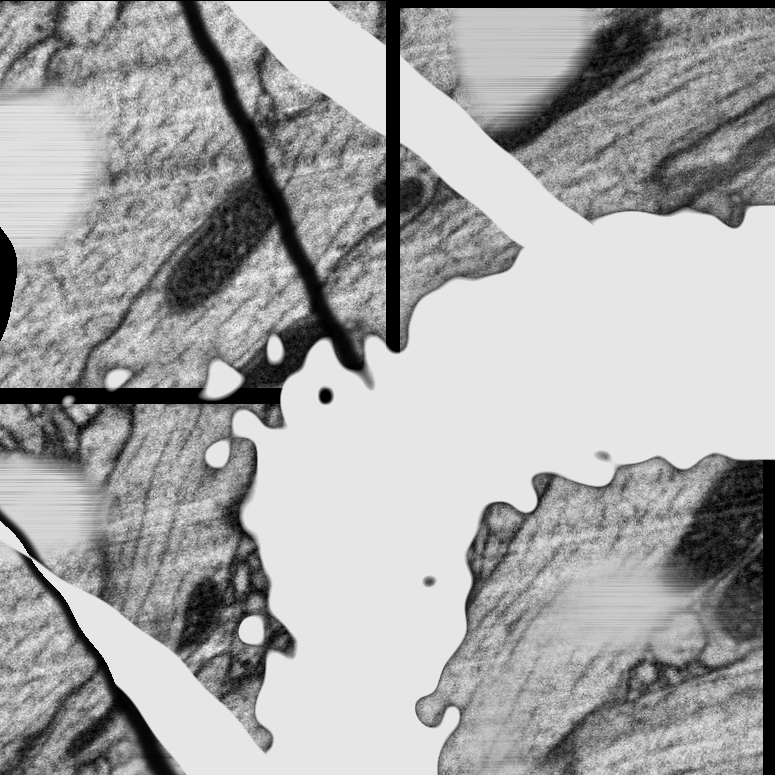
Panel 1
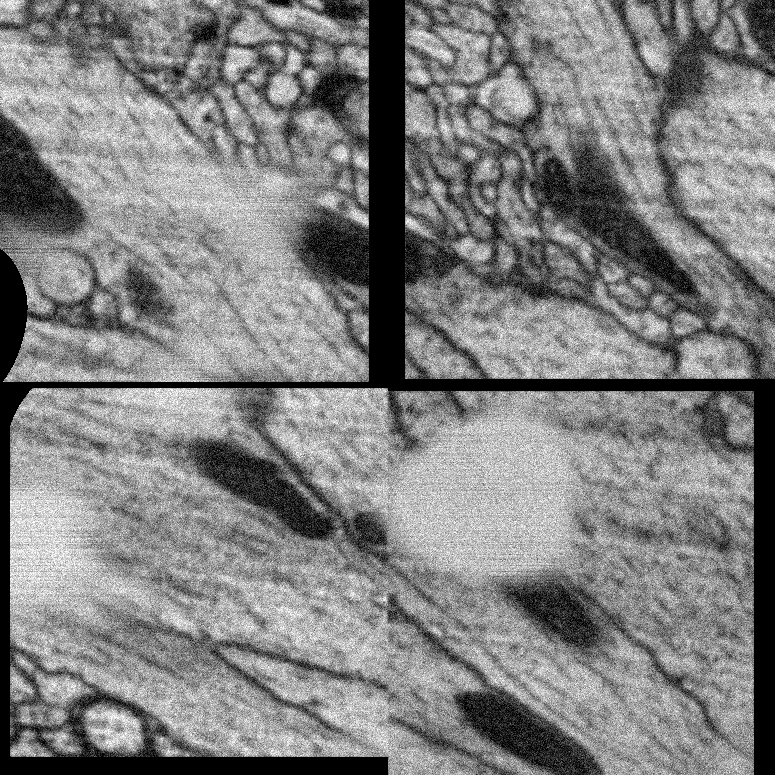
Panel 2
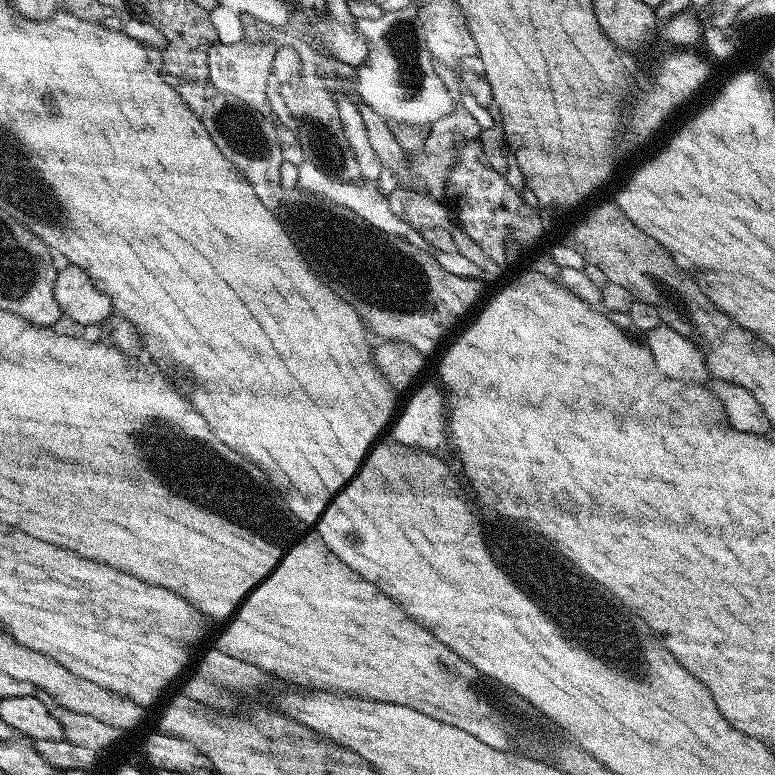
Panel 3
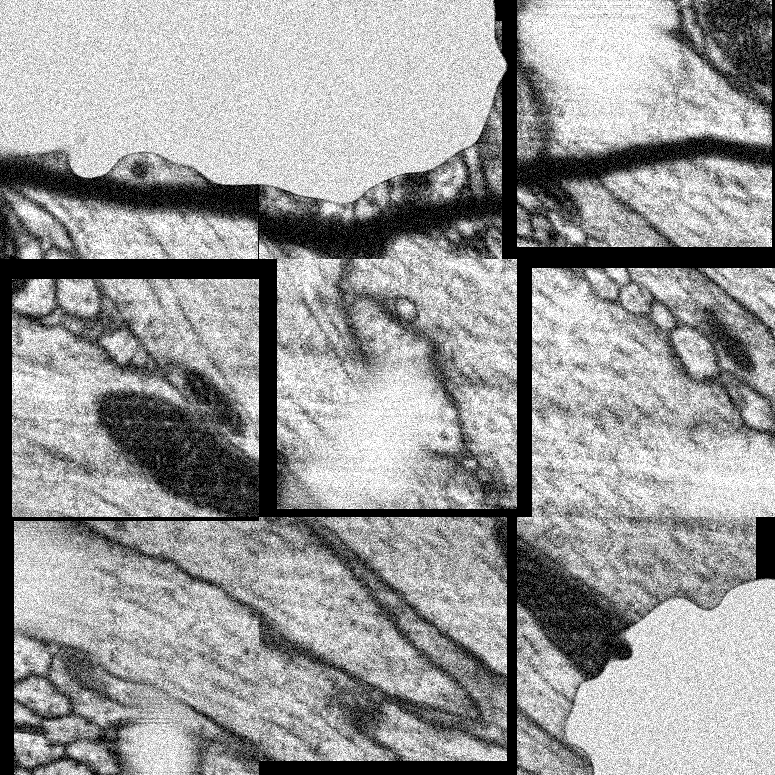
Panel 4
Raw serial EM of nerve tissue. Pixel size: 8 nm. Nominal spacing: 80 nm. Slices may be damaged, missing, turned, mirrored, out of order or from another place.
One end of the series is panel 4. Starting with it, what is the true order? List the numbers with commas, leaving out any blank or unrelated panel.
4, 3, 1, 2

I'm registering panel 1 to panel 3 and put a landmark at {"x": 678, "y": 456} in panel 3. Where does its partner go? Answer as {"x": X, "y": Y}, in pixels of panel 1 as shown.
{"x": 105, "y": 106}

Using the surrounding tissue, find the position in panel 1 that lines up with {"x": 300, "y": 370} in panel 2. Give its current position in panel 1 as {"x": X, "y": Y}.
{"x": 447, "y": 760}

